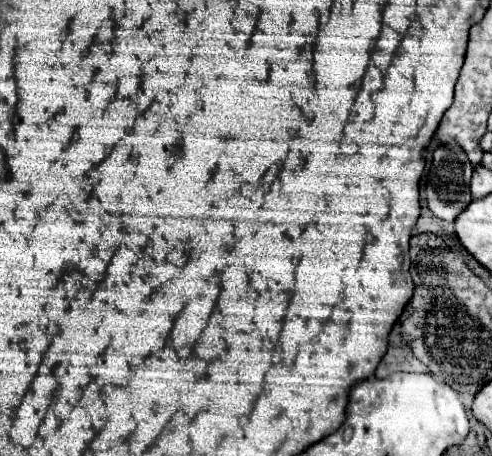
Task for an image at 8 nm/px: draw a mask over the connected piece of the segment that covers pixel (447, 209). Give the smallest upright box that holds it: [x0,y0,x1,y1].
[426,143,472,221]

